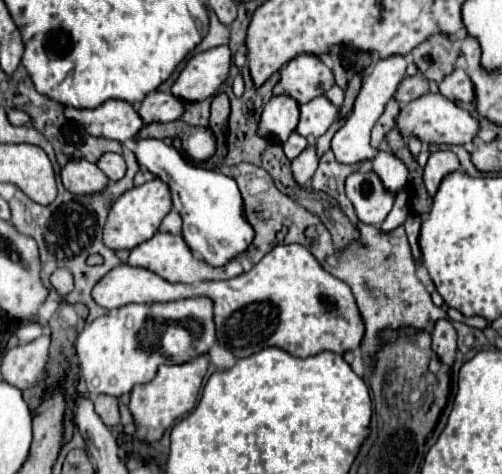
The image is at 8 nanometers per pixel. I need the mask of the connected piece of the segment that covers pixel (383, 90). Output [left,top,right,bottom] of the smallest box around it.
[330,55,406,163]

